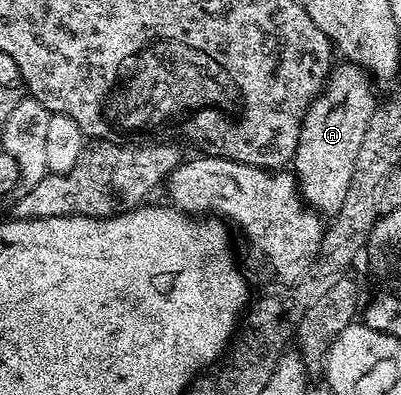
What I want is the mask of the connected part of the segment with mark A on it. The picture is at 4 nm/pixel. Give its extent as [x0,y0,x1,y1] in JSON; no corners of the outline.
[294,62,378,214]

